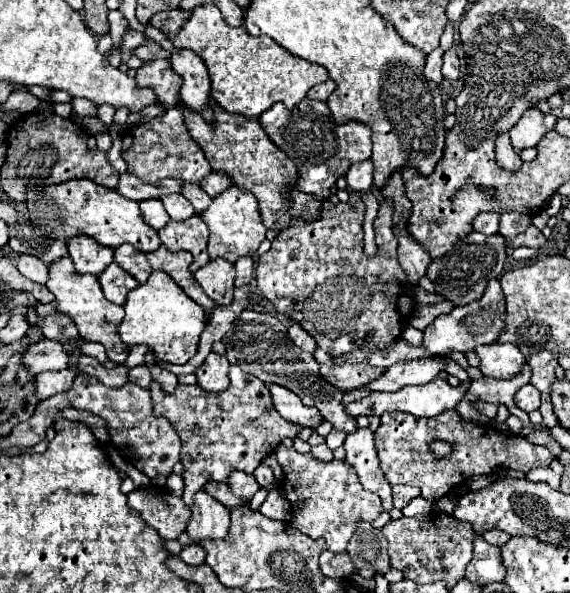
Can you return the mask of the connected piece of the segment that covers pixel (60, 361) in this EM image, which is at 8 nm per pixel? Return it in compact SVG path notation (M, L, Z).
M41 339L23 353L23 363L31 373L43 373L43 371L67 369L71 365L71 359L63 343Z

